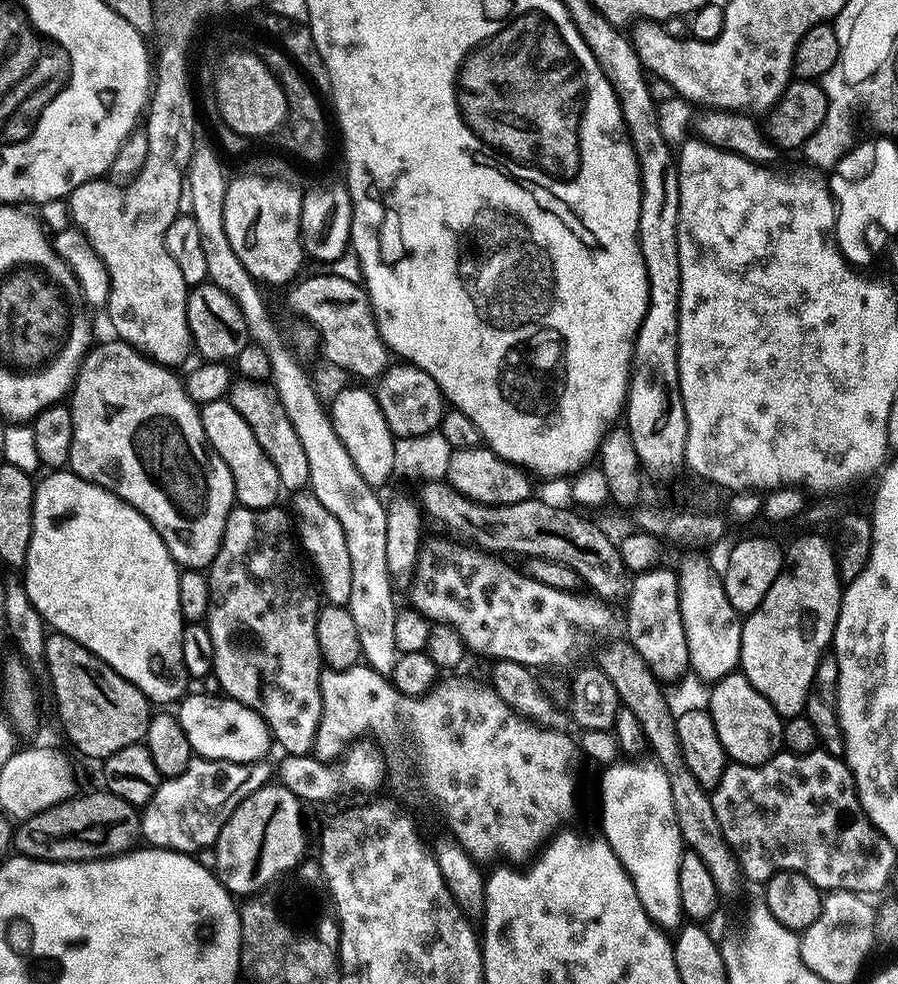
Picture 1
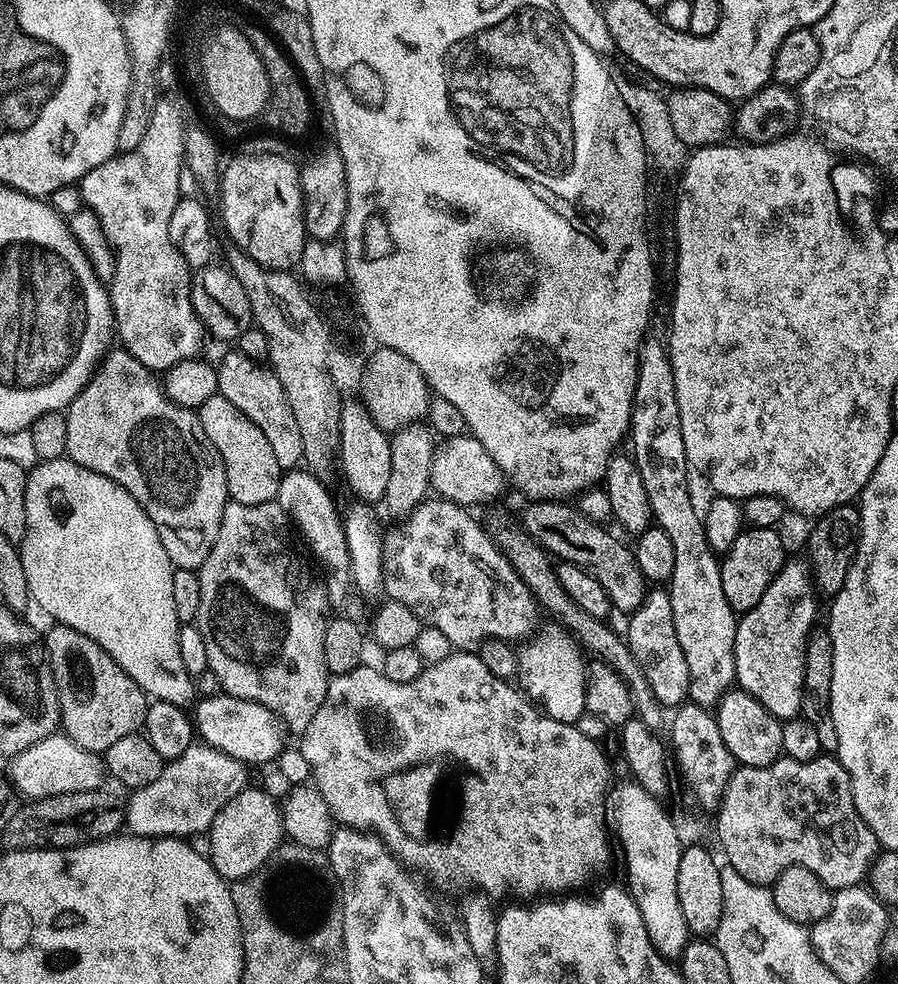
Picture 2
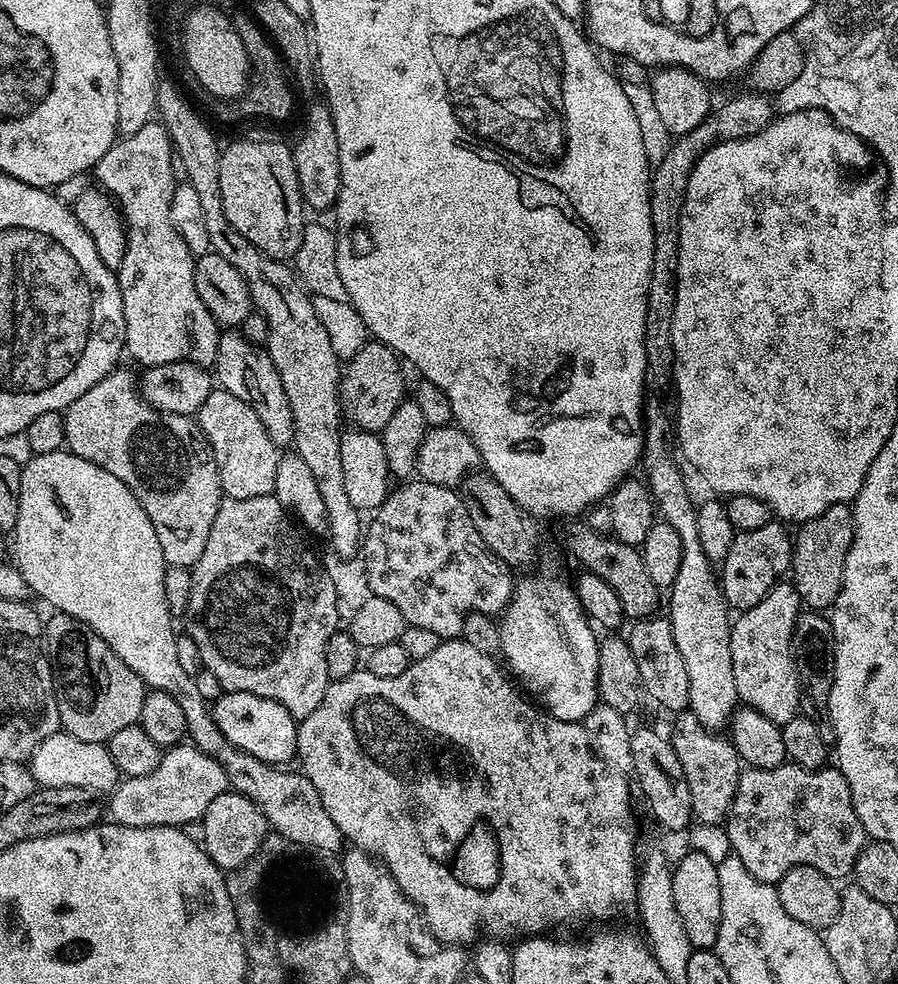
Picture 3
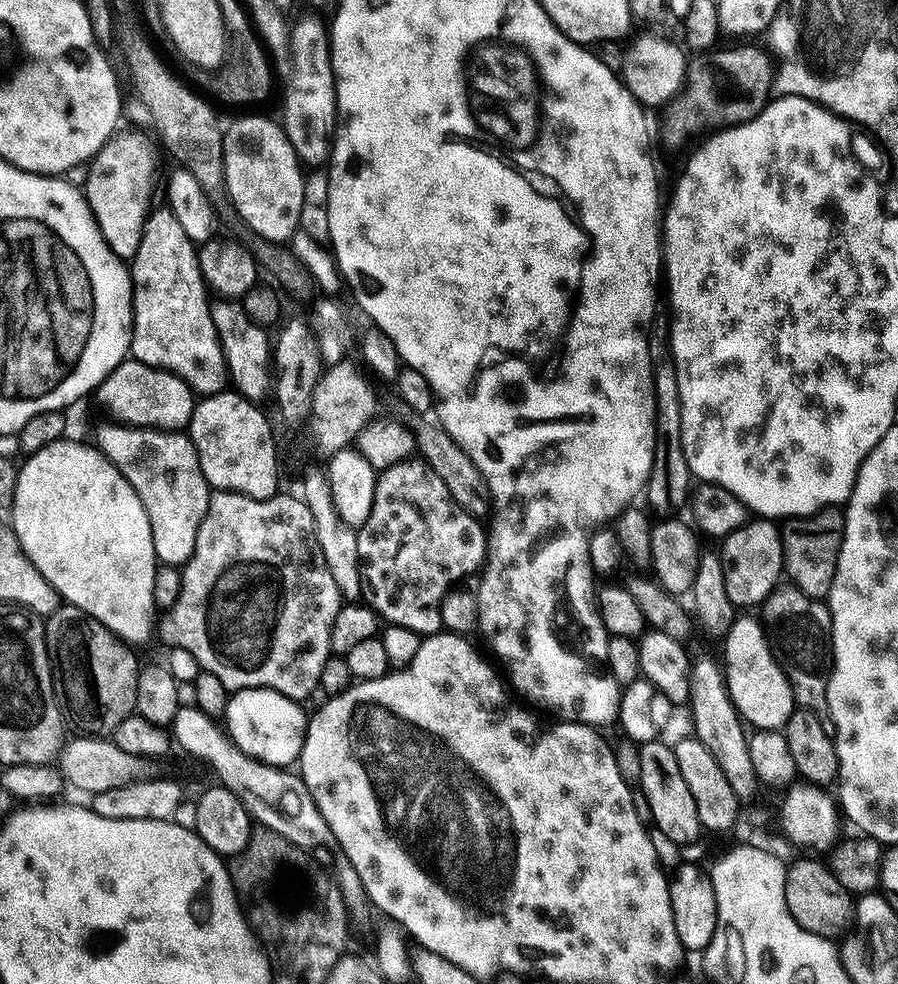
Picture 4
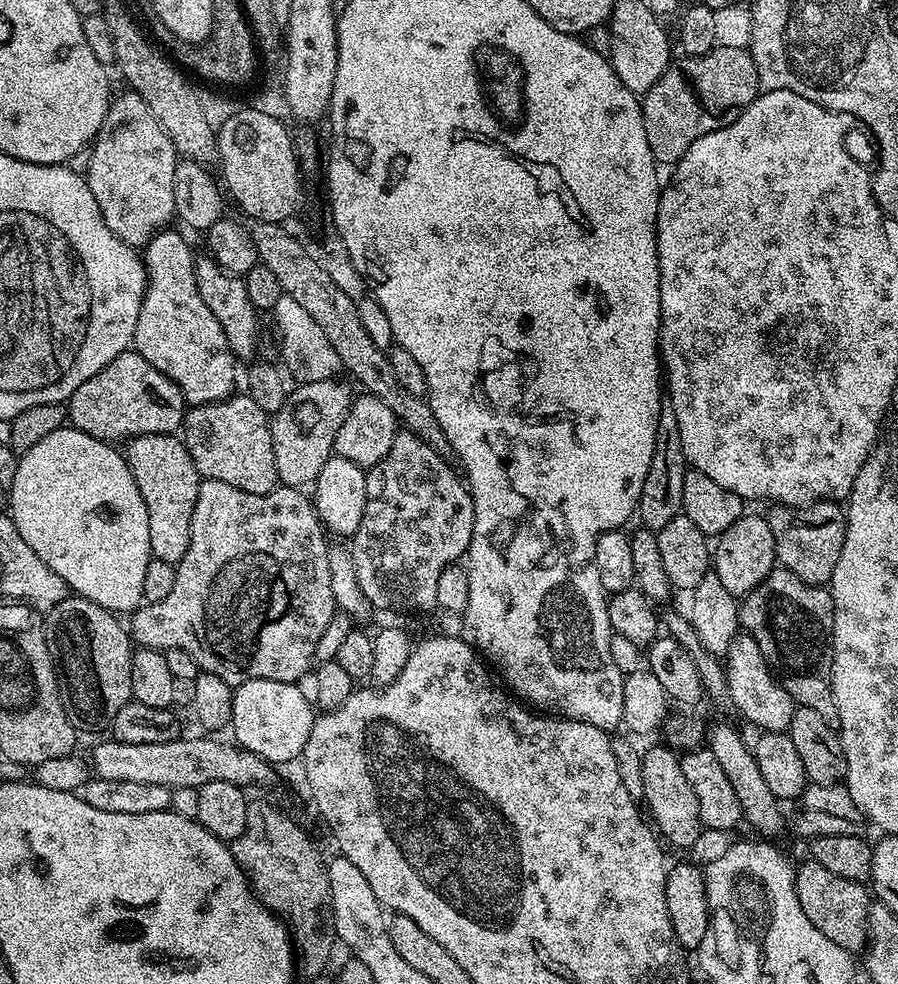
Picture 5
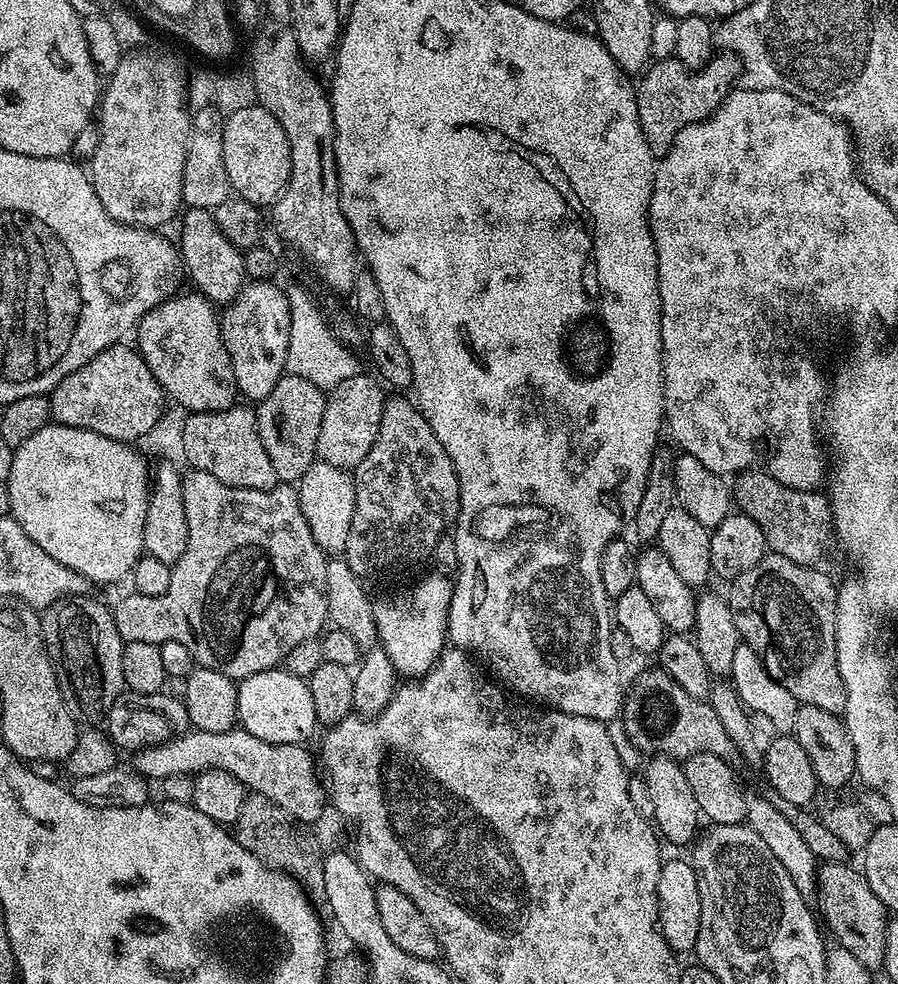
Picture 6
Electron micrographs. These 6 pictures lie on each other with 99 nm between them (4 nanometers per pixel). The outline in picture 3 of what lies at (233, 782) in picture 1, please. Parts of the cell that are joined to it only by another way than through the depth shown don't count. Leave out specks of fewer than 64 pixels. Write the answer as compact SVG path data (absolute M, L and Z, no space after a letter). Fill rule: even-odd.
M181 742L161 755L157 768L150 774L136 776L136 782L128 780L128 786L118 794L118 798L114 798L116 799L116 813L110 817L110 820L113 824L120 824L126 820L126 826L135 828L145 828L146 826L179 828L186 822L203 821L206 806L210 806L210 802L214 802L214 798L218 798L218 794L229 791L229 788L228 772L215 755L203 752L202 749L196 747L195 743ZM128 800L134 800L134 806L140 802L140 812L138 812L138 808L134 808L136 812L130 816L130 812L126 812L126 810L130 810L130 808L126 808Z

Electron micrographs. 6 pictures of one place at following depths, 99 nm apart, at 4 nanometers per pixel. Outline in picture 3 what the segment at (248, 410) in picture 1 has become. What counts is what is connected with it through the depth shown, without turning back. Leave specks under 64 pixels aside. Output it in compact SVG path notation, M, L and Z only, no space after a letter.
M238 330L221 331L218 338L218 354L214 365L214 380L219 387L226 389L234 398L246 402L254 414L258 414L262 426L266 426L266 434L270 434L270 442L274 442L277 449L284 450L292 444L292 411L290 402L286 402L286 390L282 390L282 378L278 378L278 370L270 358L270 354L261 345L250 342Z

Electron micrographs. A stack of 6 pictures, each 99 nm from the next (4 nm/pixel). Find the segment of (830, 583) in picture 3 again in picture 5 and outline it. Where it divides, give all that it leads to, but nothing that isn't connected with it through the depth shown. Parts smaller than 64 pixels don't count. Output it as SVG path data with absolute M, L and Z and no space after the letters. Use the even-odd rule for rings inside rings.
M831 500L800 507L776 502L769 508L772 509L766 512L766 519L776 539L777 557L783 558L783 567L789 568L807 584L827 585L834 574L834 566L838 566L838 554L842 554L846 538L848 525L845 509ZM820 524L824 524L824 536L820 533ZM784 556L788 557L784 560Z

